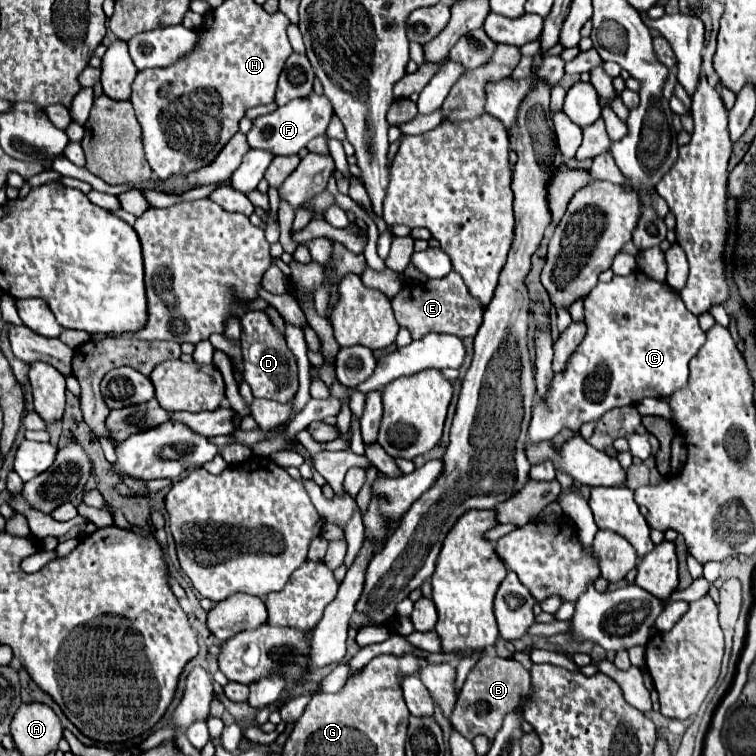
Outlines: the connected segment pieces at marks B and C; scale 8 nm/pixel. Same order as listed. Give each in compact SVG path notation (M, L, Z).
M484 655L470 671L462 693L458 697L458 703L452 711L450 723L452 727L464 735L466 739L474 739L476 735L486 735L492 739L502 725L502 719L508 711L512 711L520 699L530 691L530 673L514 659L502 659L502 657L490 657Z
M632 271L628 277L614 277L610 283L598 283L584 299L586 311L586 337L572 353L564 373L554 375L548 391L548 399L534 399L534 413L530 423L530 443L550 441L562 429L578 431L586 421L598 421L606 411L624 405L636 405L646 397L670 397L676 389L688 383L688 361L706 343L706 333L698 325L698 317L692 315L680 295L668 287L644 275Z

